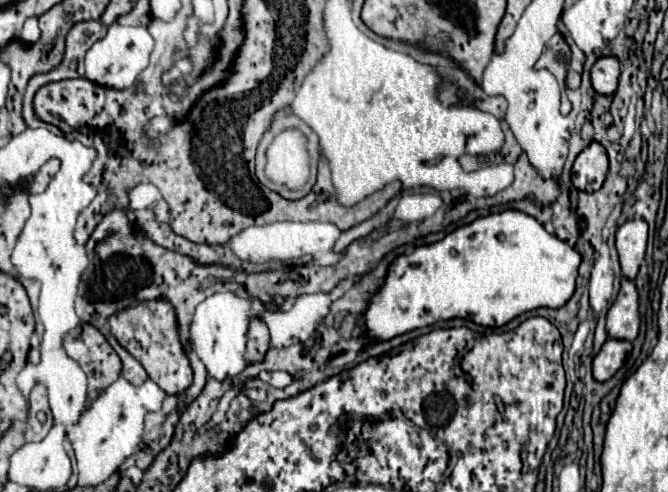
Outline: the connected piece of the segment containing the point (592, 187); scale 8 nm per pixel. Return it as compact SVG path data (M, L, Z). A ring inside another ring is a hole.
M594 141L576 157L572 167L572 183L580 191L594 193L602 187L606 173L608 173L606 149Z

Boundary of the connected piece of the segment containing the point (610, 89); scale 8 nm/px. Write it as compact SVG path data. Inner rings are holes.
M600 57L592 67L592 87L600 95L612 95L618 87L620 63L616 57Z

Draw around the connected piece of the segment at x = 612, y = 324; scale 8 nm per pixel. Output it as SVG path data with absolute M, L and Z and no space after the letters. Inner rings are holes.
M622 277L620 293L606 315L606 331L612 339L634 341L640 327L640 313L638 313L638 291L634 281Z

